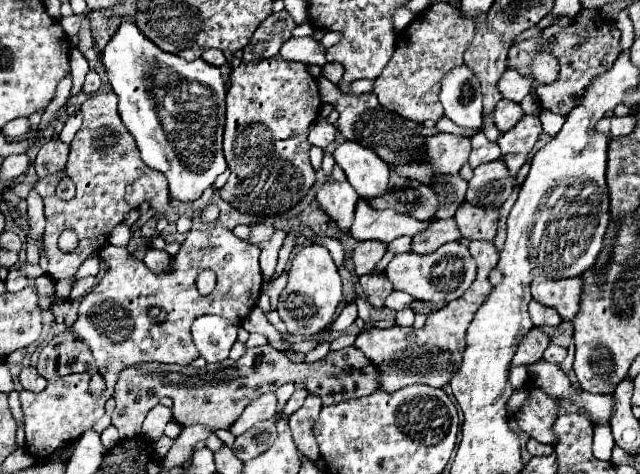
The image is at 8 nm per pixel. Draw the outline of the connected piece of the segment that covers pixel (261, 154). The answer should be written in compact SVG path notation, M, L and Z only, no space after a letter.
M281 56L267 58L255 64L241 64L231 72L231 86L227 90L227 122L225 122L225 138L223 152L229 164L231 176L225 186L219 190L221 198L235 206L241 212L249 214L279 214L291 206L295 206L307 190L315 184L315 170L309 162L307 142L309 126L317 120L321 108L321 98L317 90L315 78L309 76L307 66L303 62L285 62Z

